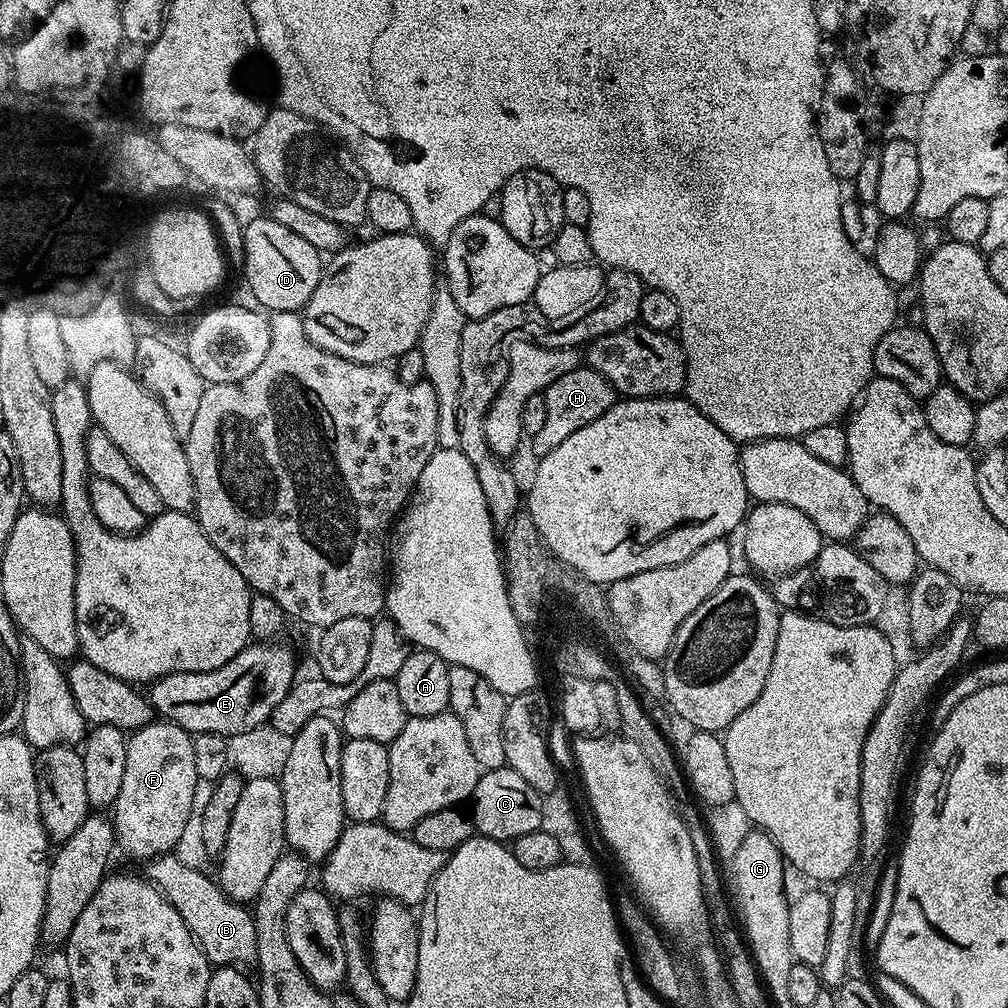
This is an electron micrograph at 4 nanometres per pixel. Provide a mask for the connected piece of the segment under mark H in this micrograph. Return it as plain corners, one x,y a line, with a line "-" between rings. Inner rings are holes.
587,366
575,368
570,374
562,374
562,378
558,378
558,382
545,388
542,395
546,402
546,422
543,424
542,430
538,430
538,434
530,437
533,457
536,458
550,454
550,450
554,450
554,446
560,445
565,438
570,438
570,434
574,434
574,430
582,430
582,426
590,426
590,422
594,422
594,418
602,418
602,414
606,414
606,410
610,410
610,406
615,404
618,399
618,393
610,386
610,382
606,382
606,378
602,378
602,374
598,374

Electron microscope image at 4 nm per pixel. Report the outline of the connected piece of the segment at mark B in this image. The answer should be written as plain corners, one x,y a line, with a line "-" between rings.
165,854
147,861
147,879
165,898
172,903
174,910
182,914
182,922
190,930
190,934
196,939
196,945
206,954
209,964
213,966
245,966
251,965
256,959
256,927
252,921
251,911
243,903
231,900
219,883
212,880
204,872
191,868
184,860
179,860
176,854

